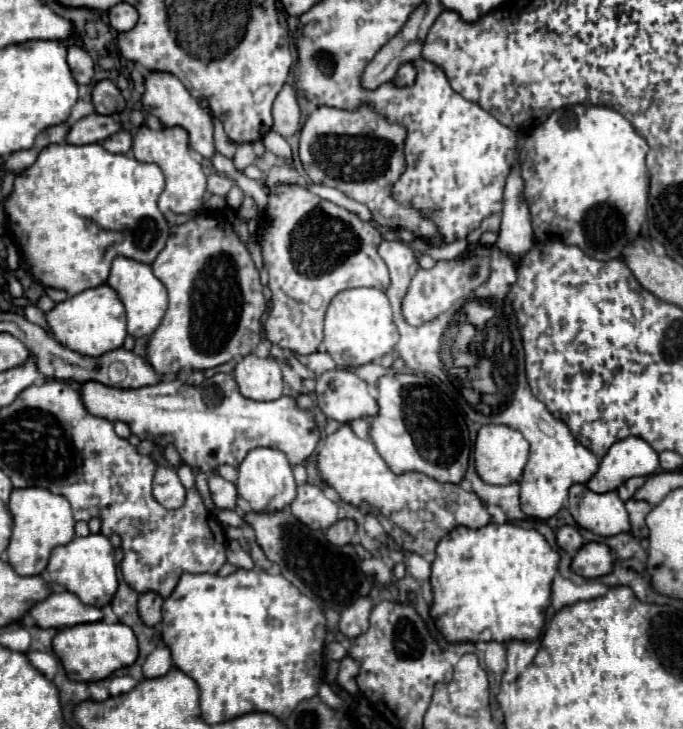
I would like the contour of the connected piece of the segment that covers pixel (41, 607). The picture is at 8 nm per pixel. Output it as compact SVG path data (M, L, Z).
M60 592L32 606L30 616L38 622L40 628L64 628L102 620L102 608L82 604L80 598L72 592Z

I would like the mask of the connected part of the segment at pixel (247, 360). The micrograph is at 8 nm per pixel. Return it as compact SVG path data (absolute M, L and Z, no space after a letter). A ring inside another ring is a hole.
M248 354L236 364L234 378L242 396L250 400L276 400L282 396L282 372L274 358L258 358L256 354Z

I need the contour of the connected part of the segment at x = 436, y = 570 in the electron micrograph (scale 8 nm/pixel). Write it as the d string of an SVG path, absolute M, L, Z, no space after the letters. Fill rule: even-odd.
M488 524L472 530L466 526L454 528L444 536L436 548L436 560L432 562L432 588L434 604L432 616L436 618L438 630L450 640L472 640L472 642L510 642L510 640L538 640L546 620L546 608L550 606L550 586L558 572L560 554L536 532L516 524Z

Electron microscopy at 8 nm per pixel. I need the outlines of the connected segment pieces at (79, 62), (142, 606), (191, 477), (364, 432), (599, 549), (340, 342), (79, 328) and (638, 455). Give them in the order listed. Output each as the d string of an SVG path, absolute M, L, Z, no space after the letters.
M80 46L68 48L68 66L78 84L90 84L90 80L94 76L94 62L84 48L80 48Z
M144 592L138 600L138 612L148 626L156 626L162 620L162 602L164 598L158 592Z
M182 462L182 464L176 468L176 472L178 472L178 476L180 476L180 482L182 482L188 490L196 486L196 474L194 474L194 470L192 470L188 464Z
M368 418L350 420L348 426L354 430L354 434L356 434L358 438L368 438L368 430L370 430L370 420L368 420Z
M602 542L584 544L572 560L572 570L588 580L596 580L600 576L610 574L612 566L614 566L612 550Z
M350 288L334 296L326 312L324 348L340 368L358 368L392 352L398 342L398 330L392 320L392 308L384 292L376 288Z
M108 284L90 288L86 292L70 296L64 302L58 302L46 314L46 320L54 332L54 340L58 340L62 346L74 352L80 352L84 356L102 356L110 350L122 348L124 338L126 338L124 304L120 302L118 294Z
M630 436L610 446L598 472L586 482L592 492L612 492L630 476L650 476L658 470L658 454L642 438Z

